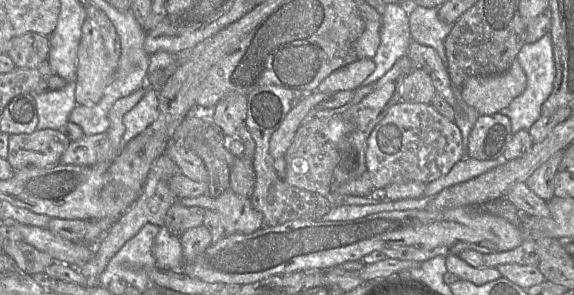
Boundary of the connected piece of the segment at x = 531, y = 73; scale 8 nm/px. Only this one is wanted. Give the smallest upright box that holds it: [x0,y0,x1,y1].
[500,34,556,134]

